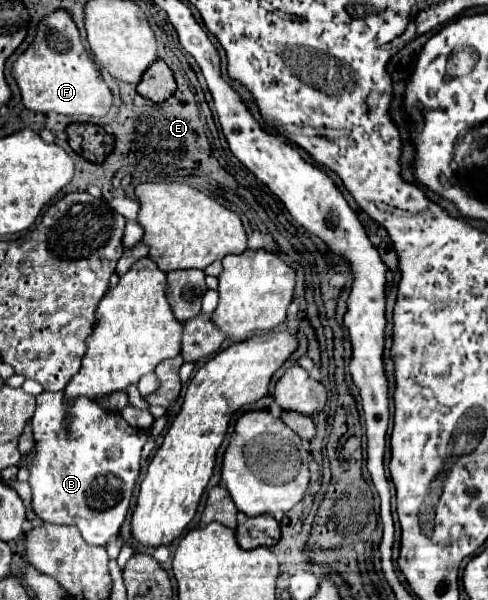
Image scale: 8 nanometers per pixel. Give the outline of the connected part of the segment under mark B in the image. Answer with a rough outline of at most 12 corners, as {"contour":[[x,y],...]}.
{"contour":[[36,396],[28,484],[48,524],[118,536],[148,430]]}

